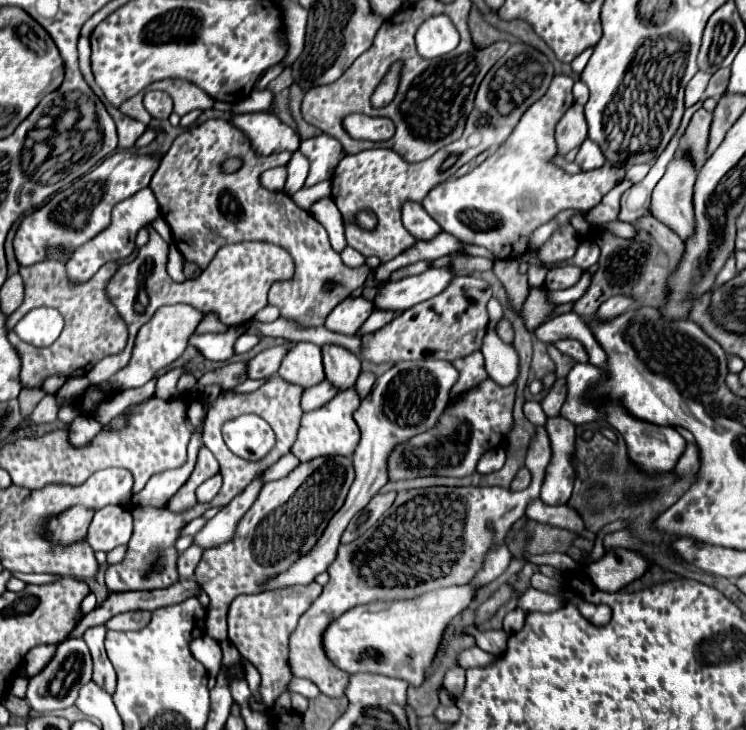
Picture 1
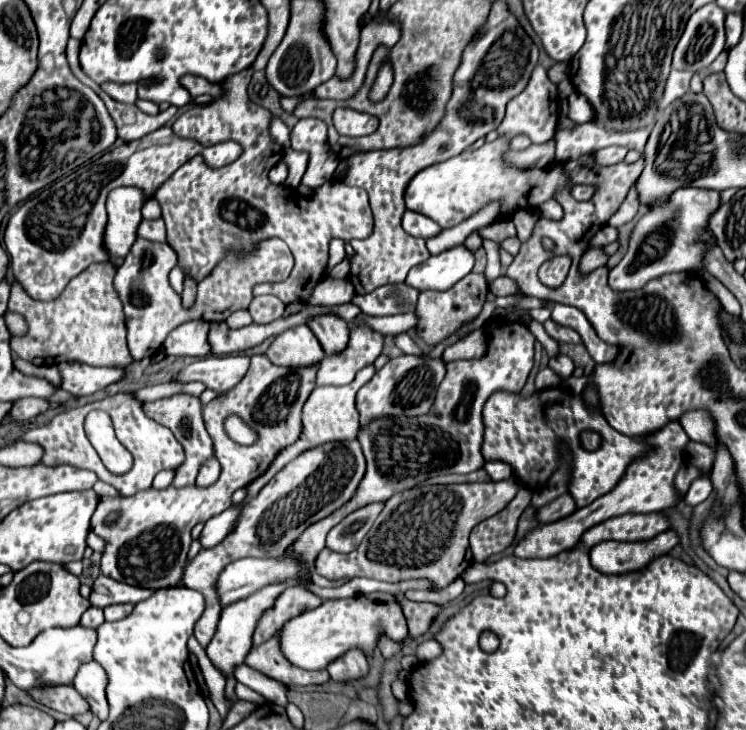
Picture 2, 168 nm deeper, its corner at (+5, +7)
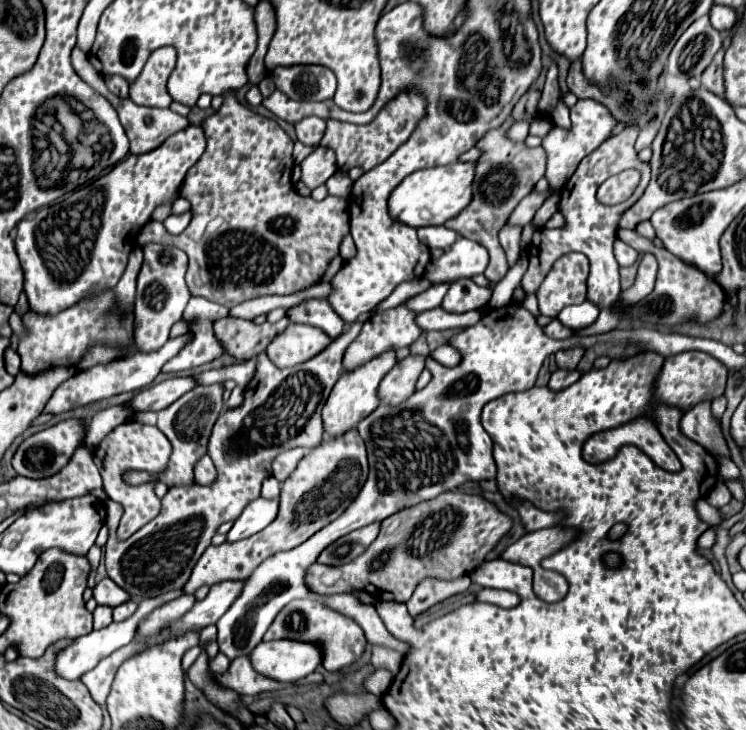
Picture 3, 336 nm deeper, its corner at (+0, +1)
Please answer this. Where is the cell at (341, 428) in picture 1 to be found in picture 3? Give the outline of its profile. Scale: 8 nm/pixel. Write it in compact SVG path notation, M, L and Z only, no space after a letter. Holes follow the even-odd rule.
M388 350L388 352L372 358L372 362L366 362L364 366L358 366L356 370L346 370L340 376L340 380L336 382L336 386L322 410L324 430L328 436L340 436L340 434L348 432L350 428L356 428L360 420L364 420L368 414L372 414L380 406L378 384L394 364L396 364L396 352Z

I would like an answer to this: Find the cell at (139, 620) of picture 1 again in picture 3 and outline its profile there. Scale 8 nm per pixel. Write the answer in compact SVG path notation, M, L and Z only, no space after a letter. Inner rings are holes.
M130 598L128 602L116 606L116 608L114 608L114 622L122 622L122 620L130 618L130 616L136 612L136 608L138 608L138 602L136 602L134 598Z

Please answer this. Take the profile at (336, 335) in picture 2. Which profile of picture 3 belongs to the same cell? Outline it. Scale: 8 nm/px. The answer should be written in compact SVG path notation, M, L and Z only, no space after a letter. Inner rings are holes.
M322 298L302 300L300 304L292 306L286 314L288 314L290 322L316 326L316 328L324 330L330 338L338 338L346 326L344 320L332 310L328 300L322 300Z

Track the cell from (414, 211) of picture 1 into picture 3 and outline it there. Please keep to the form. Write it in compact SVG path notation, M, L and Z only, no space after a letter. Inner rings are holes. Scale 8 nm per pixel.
M428 226L428 228L420 228L418 230L418 238L428 248L446 250L446 248L450 248L456 242L458 234L454 230L448 230L446 226Z

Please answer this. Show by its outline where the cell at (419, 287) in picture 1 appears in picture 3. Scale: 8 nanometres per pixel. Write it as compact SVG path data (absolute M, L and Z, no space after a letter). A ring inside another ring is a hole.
M458 238L450 250L426 266L426 278L432 284L456 282L460 278L472 278L482 274L488 266L488 250L468 238Z

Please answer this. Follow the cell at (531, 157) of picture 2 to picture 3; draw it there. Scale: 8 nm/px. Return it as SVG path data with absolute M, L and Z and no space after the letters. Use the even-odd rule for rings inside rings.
M510 116L504 126L490 130L484 138L480 138L480 144L476 148L480 150L480 158L476 160L476 176L472 184L472 202L462 210L456 218L450 218L444 226L456 230L460 236L480 242L490 252L490 264L484 272L484 276L490 280L490 290L506 276L508 272L508 260L506 252L498 240L498 232L508 224L510 214L520 204L524 196L528 196L534 190L534 184L544 176L546 171L546 153L541 150L528 148L524 142L512 142L508 138L508 130L514 124L514 118Z

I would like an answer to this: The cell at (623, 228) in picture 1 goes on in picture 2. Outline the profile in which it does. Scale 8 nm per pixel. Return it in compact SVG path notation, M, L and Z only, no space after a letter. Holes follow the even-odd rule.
M679 188L671 200L659 208L651 208L633 228L629 236L629 250L623 260L609 272L609 286L613 290L639 290L649 280L685 270L701 270L703 244L711 242L705 234L705 224L719 208L719 192L705 188Z

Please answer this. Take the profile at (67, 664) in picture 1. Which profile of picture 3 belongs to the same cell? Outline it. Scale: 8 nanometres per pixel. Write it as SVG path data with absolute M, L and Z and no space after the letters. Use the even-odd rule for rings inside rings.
M170 590L168 594L160 594L160 598L144 598L140 604L138 604L138 610L136 614L132 614L132 618L124 620L124 622L112 622L110 626L102 628L102 630L92 630L90 634L86 636L80 636L74 640L72 646L68 646L66 650L62 650L56 658L56 672L62 676L62 678L70 678L70 680L76 680L80 678L84 672L92 670L102 658L106 658L108 654L112 654L114 650L130 644L136 636L136 630L138 630L138 624L156 608L164 606L164 602L172 602L172 598L180 598L180 594L184 594L184 590Z

